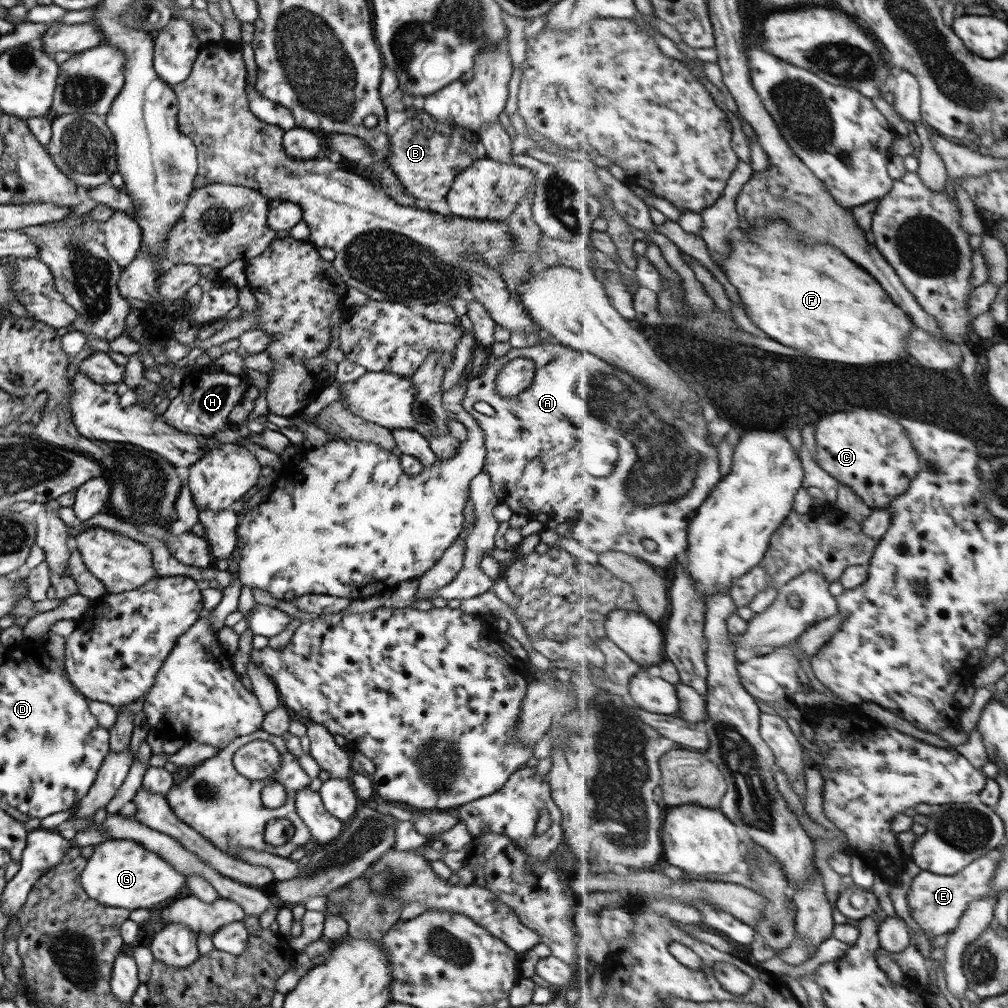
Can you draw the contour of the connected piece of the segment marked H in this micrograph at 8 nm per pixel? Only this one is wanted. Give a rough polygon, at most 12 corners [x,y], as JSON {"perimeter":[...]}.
{"perimeter":[[243,372],[186,381],[162,413],[185,434],[212,435],[235,418]]}

